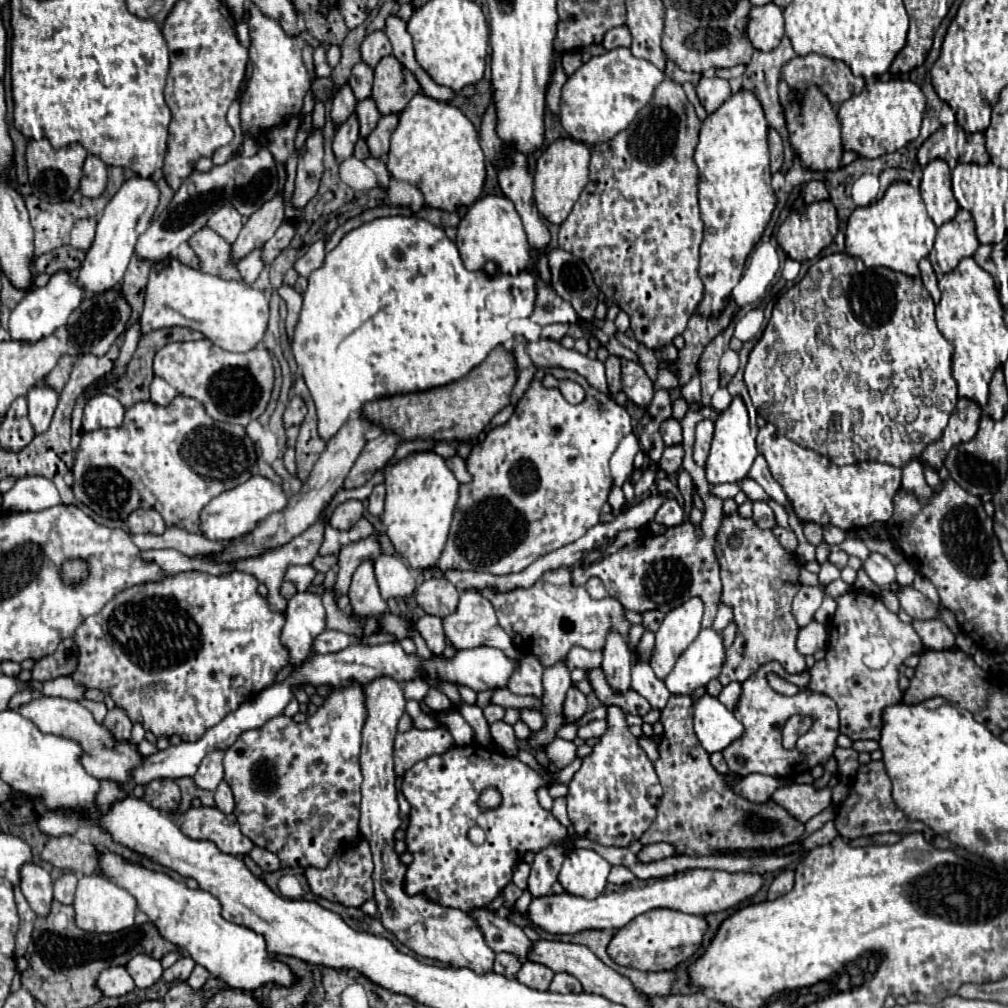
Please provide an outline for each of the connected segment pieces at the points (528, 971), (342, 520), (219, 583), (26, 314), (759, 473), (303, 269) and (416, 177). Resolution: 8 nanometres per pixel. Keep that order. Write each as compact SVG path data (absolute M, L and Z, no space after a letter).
M525 962L517 974L517 980L533 990L547 990L551 980L553 980L555 972L543 964L537 964L537 962Z
M347 500L343 504L337 504L337 508L333 510L333 514L329 518L329 524L337 530L347 530L361 516L363 516L363 504L359 500Z
M233 570L223 576L213 576L207 572L181 572L181 574L159 580L159 584L137 584L135 588L127 588L127 592L119 592L119 596L107 602L99 614L89 616L75 630L73 642L77 646L77 668L71 674L73 682L85 688L99 688L103 694L109 694L117 708L123 708L127 716L131 716L133 722L143 724L143 728L151 730L157 738L177 734L183 742L199 740L209 728L219 724L229 712L237 710L243 702L251 700L251 696L257 696L263 688L271 686L277 678L277 672L287 664L287 648L283 648L279 640L283 630L283 614L273 612L269 608L267 598L263 598L257 592L257 586L259 586L259 580L253 574L239 572L239 570Z
M59 270L51 276L51 280L43 288L35 288L17 304L17 308L11 312L9 318L9 334L13 340L41 340L55 332L59 326L63 326L69 318L69 314L81 304L83 300L83 288L77 284L77 280L71 276L71 270Z
M761 454L755 458L749 476L751 476L755 482L759 482L759 484L763 486L763 490L765 490L777 504L781 504L783 508L789 504L783 488L781 488L781 486L775 482L775 478L771 476L771 472L769 472L769 468L767 468L767 462L765 462L765 458L763 458Z
M317 240L315 244L311 244L311 248L307 250L307 254L303 254L297 262L295 262L295 270L299 276L309 276L313 270L317 270L323 264L325 258L325 242Z
M417 94L399 116L399 126L391 136L387 168L393 178L419 188L429 208L447 212L471 206L481 196L487 178L485 154L473 122L457 106L423 94Z

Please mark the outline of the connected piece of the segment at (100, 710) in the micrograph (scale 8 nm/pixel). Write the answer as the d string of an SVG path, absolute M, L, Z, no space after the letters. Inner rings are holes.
M79 700L79 704L83 704L83 708L87 708L93 716L95 716L95 720L99 720L99 722L103 722L103 718L105 718L105 714L107 714L107 708L105 708L105 704L103 702L91 702L91 700Z

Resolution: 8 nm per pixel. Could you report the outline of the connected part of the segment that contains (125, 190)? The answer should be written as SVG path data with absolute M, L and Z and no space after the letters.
M133 176L123 182L123 186L109 200L101 218L97 220L95 240L87 252L85 262L79 268L79 284L85 288L85 292L105 292L107 288L113 288L117 282L123 280L123 274L135 250L135 242L147 230L157 204L159 186L153 178Z

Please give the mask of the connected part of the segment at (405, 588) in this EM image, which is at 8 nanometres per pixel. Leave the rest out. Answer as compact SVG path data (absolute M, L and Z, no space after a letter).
M381 554L375 560L375 576L383 600L407 598L415 590L415 578L407 564L395 556Z

